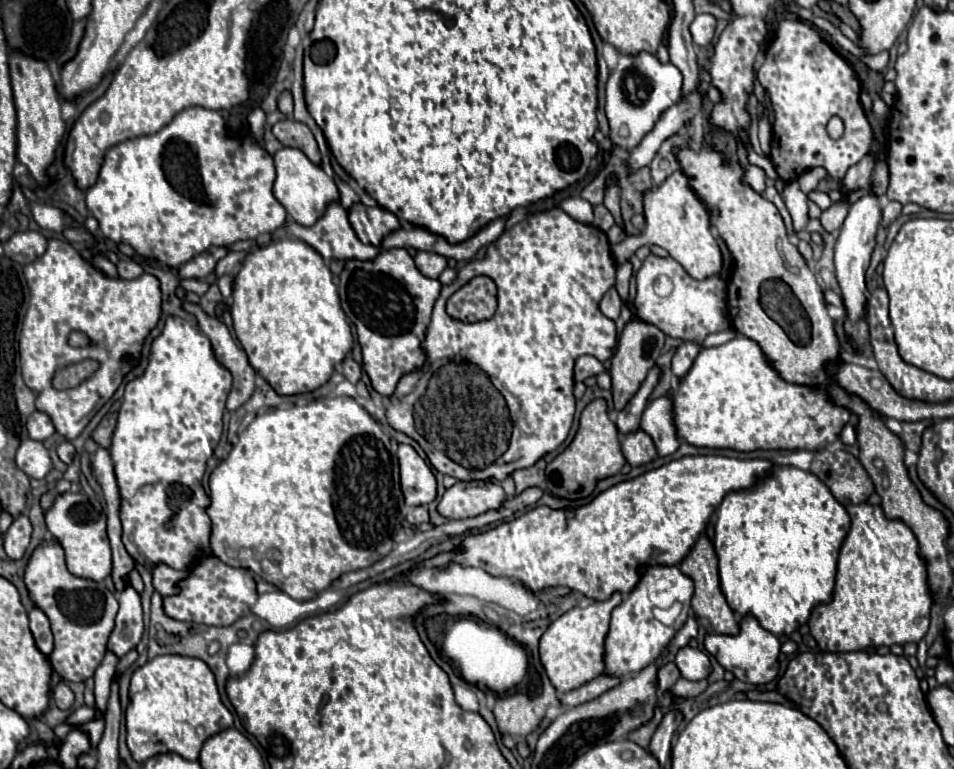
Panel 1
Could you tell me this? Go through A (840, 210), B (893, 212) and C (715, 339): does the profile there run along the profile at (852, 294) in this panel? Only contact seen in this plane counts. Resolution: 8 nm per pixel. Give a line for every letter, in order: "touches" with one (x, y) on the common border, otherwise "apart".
A: touches (844, 219)
B: touches (881, 214)
C: apart

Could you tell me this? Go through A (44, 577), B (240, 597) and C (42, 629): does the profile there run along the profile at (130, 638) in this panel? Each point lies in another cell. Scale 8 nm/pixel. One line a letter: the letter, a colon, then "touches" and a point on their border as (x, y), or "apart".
A: touches (114, 621)
B: apart
C: apart

